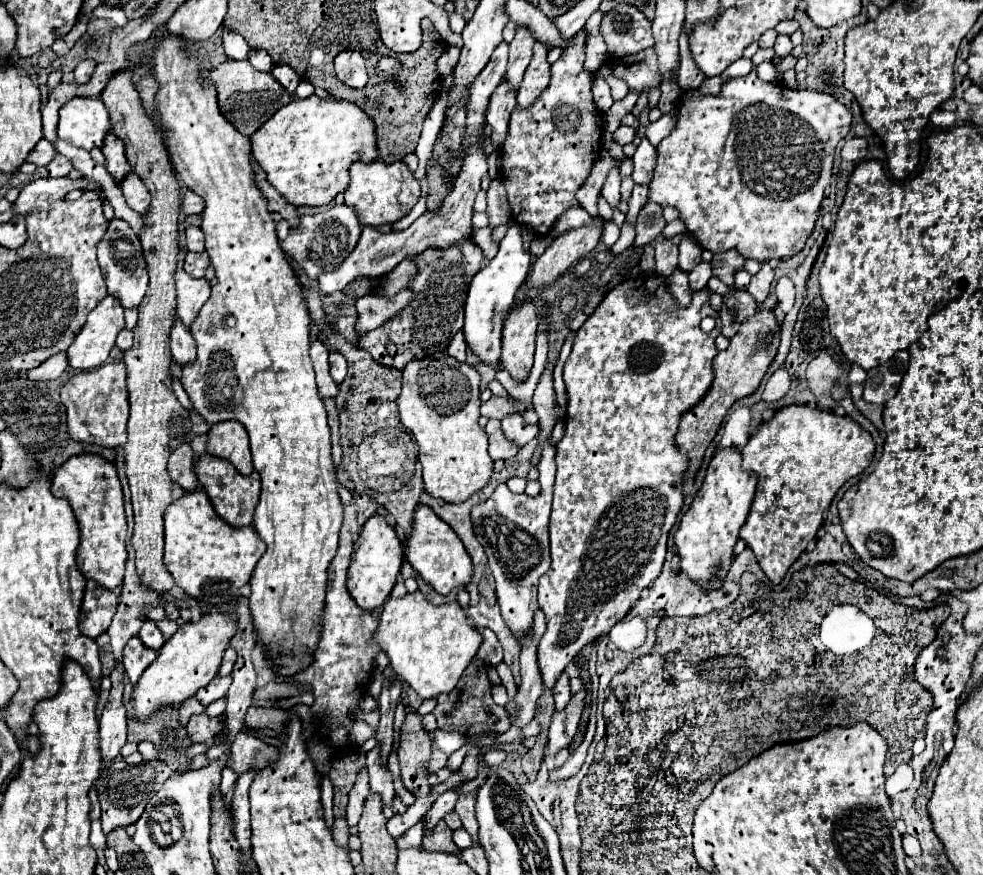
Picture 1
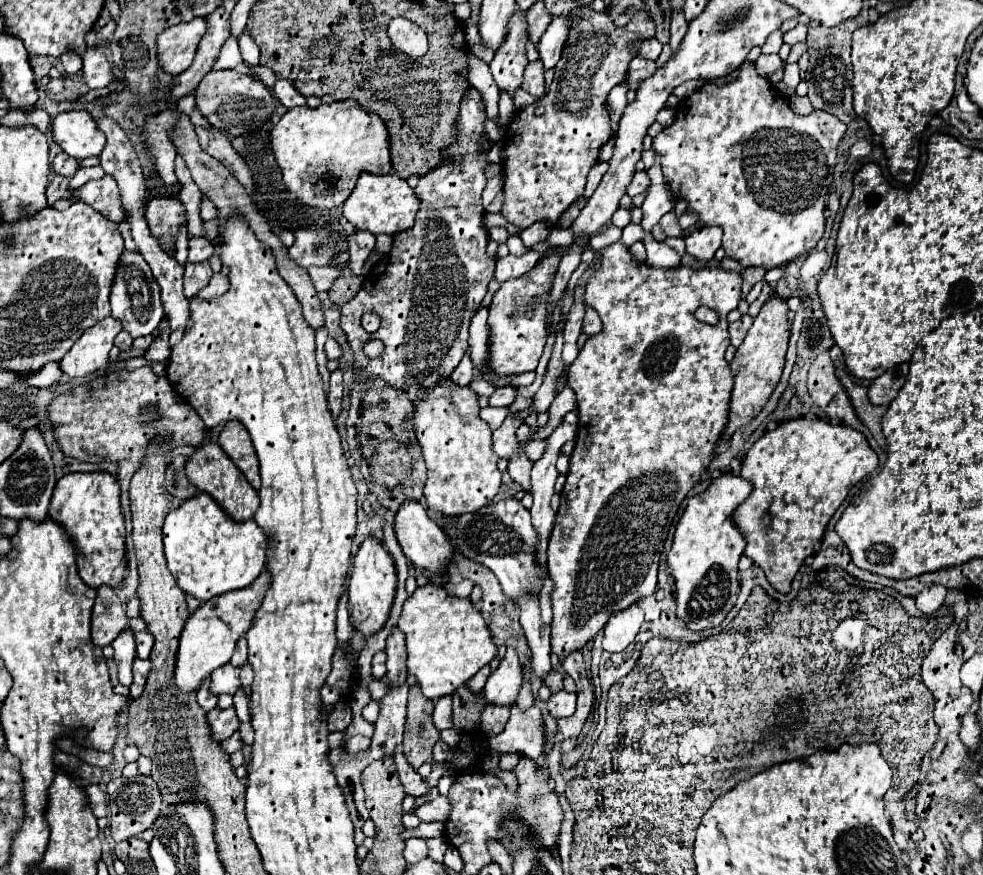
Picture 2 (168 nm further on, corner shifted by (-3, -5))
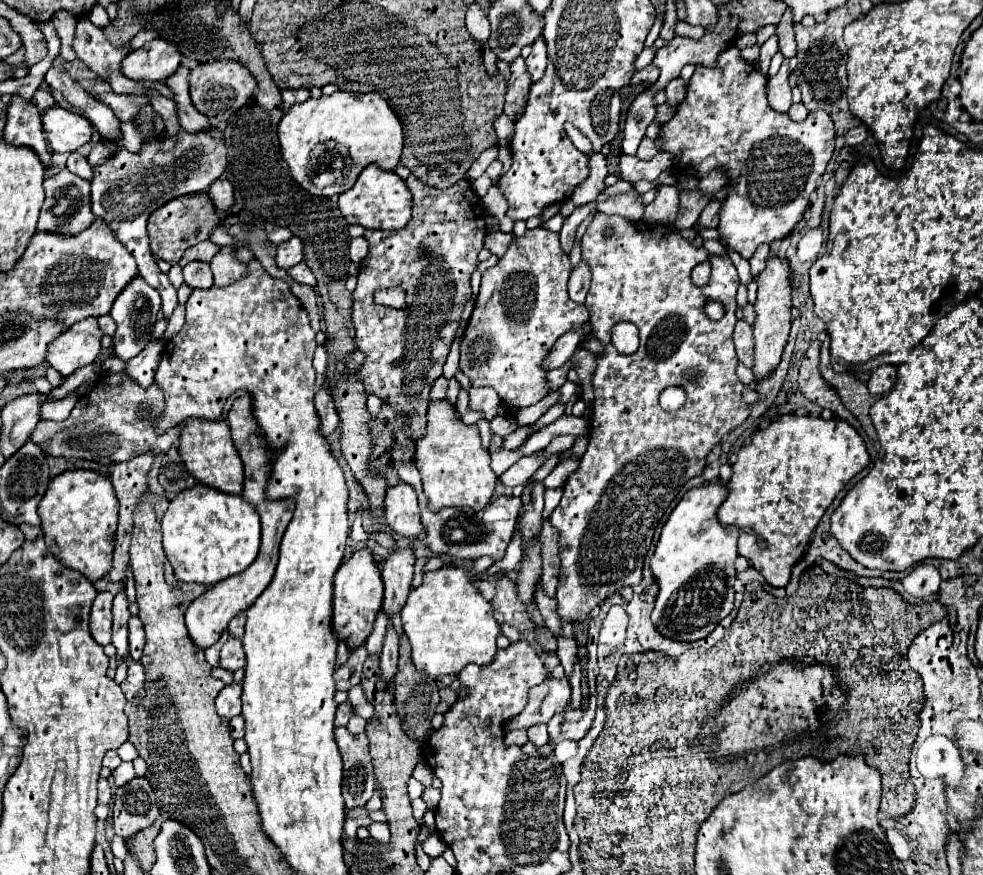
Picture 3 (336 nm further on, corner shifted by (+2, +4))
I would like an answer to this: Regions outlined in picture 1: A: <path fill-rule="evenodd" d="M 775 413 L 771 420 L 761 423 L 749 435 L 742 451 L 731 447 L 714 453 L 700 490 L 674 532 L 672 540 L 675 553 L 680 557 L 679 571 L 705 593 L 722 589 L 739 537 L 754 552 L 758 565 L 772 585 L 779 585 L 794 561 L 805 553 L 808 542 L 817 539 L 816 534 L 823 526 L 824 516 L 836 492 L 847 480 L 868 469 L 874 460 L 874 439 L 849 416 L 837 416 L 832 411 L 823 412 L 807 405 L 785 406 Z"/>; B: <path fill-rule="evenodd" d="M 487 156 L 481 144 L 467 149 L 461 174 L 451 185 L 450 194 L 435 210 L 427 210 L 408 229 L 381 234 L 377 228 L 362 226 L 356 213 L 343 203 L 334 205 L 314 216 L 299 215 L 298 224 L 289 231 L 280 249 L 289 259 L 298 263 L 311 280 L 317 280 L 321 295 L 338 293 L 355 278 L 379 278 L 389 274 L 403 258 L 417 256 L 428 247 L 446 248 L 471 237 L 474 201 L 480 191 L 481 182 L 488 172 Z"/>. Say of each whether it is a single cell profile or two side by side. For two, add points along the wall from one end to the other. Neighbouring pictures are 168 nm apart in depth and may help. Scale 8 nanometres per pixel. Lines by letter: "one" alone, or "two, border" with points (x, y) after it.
A: two, border (741, 451), (740, 464), (754, 474), (756, 486), (745, 523), (739, 529), (739, 536)
B: two, border (362, 226), (357, 242), (349, 253), (334, 269), (325, 271), (317, 279)

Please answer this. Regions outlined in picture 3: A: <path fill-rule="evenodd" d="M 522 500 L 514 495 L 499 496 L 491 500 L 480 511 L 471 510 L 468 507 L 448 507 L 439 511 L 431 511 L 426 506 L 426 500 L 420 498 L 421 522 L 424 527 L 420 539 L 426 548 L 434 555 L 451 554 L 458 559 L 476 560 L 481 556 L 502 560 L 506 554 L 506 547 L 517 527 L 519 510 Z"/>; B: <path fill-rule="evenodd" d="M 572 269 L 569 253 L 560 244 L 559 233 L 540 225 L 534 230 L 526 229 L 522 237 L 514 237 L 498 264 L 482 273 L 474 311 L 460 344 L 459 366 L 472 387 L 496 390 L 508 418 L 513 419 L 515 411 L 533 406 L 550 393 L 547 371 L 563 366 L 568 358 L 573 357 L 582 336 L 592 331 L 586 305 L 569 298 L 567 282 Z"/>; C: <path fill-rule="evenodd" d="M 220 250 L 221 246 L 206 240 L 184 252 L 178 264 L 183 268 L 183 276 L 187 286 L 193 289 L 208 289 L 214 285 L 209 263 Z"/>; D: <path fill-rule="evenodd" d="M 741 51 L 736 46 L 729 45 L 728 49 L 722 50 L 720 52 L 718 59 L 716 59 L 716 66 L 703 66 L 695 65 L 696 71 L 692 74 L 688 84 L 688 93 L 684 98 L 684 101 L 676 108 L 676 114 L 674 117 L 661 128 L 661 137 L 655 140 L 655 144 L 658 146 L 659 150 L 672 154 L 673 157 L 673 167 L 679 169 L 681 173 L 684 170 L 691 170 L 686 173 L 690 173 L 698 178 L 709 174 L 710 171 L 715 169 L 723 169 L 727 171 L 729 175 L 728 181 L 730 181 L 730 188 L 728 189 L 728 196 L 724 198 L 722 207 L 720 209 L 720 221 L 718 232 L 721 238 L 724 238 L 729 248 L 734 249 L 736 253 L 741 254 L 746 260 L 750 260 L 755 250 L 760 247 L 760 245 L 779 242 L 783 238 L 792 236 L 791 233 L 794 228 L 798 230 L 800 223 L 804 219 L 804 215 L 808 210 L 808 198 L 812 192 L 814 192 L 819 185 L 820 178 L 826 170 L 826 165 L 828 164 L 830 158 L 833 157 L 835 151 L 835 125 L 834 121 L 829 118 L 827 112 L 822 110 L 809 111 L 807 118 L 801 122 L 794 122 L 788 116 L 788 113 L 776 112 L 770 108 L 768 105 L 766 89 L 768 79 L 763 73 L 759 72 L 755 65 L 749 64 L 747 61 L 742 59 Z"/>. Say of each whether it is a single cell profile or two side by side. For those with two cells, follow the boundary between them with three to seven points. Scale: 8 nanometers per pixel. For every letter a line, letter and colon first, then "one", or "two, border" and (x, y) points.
A: one
B: two, border (588, 323), (563, 334), (554, 343), (542, 363), (547, 370)
C: two, border (208, 263), (194, 260), (190, 261), (183, 269)
D: one

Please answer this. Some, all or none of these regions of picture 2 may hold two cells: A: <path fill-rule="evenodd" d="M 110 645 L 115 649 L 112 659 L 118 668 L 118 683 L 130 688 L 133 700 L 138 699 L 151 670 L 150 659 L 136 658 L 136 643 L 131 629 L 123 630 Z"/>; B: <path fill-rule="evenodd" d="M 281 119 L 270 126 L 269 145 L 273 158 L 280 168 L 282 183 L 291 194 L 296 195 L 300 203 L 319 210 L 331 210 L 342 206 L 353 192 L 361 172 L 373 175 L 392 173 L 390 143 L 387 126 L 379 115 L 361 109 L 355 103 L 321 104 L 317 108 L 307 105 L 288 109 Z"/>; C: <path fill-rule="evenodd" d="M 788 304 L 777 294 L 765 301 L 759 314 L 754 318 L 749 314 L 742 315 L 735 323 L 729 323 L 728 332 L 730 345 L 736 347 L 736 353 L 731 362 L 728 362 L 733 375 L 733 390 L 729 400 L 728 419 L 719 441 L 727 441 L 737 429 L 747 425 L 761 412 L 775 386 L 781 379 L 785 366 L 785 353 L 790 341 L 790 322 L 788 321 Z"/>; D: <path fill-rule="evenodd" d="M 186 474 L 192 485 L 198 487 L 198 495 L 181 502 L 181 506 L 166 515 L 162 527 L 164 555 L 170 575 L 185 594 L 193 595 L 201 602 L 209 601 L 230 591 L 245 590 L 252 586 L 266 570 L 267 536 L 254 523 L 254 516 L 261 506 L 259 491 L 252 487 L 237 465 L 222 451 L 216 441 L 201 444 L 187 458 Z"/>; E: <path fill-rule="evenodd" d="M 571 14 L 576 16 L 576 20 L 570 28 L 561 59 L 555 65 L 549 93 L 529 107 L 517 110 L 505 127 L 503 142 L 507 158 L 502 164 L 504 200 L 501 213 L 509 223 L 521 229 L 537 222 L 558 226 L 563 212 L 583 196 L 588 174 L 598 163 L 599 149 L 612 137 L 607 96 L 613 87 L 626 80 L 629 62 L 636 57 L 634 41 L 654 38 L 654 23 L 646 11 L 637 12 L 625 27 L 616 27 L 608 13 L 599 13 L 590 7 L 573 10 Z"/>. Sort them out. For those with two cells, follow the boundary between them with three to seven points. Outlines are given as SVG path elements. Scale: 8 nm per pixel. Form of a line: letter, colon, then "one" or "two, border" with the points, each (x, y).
A: two, border (135, 657), (131, 663), (132, 680), (129, 685), (130, 687)
B: one
C: two, border (753, 318), (746, 333), (738, 347)
D: two, border (199, 491), (206, 492), (234, 520), (253, 520)
E: one

